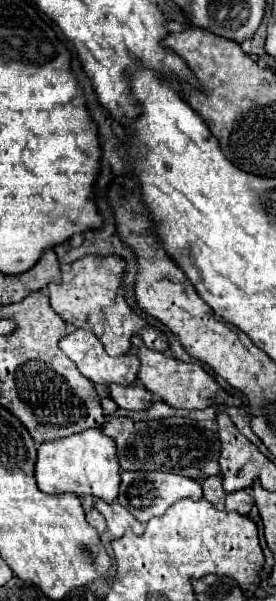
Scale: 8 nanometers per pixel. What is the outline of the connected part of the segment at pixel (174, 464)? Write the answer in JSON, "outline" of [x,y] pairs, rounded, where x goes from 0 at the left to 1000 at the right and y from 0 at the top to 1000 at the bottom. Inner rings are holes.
{"outline":[[[402,696],[366,709],[380,725],[409,729],[431,752],[424,765],[438,782],[591,782],[678,795],[750,795],[793,789],[793,732],[757,712],[721,709],[692,696],[576,696],[489,702],[475,696]]]}

